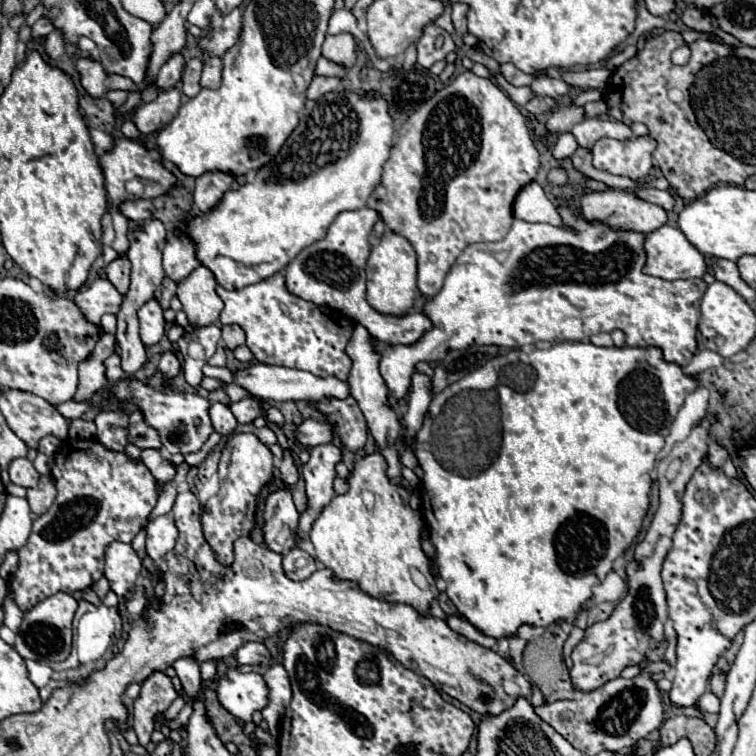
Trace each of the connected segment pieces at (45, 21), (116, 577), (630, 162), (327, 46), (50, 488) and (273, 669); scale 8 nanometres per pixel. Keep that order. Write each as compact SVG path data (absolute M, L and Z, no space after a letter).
M43 16L41 20L37 20L37 24L33 24L33 36L47 36L55 30L55 24L51 22L49 16Z
M111 542L105 550L105 578L111 584L111 590L121 598L133 586L141 572L141 558L125 542Z
M633 136L629 140L599 138L593 148L593 166L615 176L627 176L635 182L643 180L653 168L651 154L655 140L649 136Z
M343 32L337 36L327 36L327 42L323 44L323 56L351 68L357 60L357 44L353 34Z
M41 476L37 488L27 490L27 502L31 506L31 512L39 514L39 516L45 514L51 508L55 496L57 496L57 490L55 490L53 478L51 476Z
M271 664L267 668L267 672L263 674L263 678L265 678L265 684L269 688L269 702L261 710L261 714L269 724L271 738L277 740L279 720L283 718L283 714L285 714L292 699L290 679L287 670L281 664Z

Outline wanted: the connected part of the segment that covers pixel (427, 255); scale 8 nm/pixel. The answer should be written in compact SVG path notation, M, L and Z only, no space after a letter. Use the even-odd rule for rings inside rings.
M465 70L443 90L435 92L429 102L419 106L395 132L391 156L367 206L379 212L389 230L411 242L419 256L419 290L431 298L441 290L451 264L469 244L499 240L507 234L513 222L513 200L525 184L535 180L537 172L539 152L517 106L491 80Z

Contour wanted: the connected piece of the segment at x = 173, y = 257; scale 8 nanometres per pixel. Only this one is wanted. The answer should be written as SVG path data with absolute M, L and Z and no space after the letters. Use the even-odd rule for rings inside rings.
M169 234L165 248L163 248L165 274L173 282L181 284L197 266L199 266L199 262L195 258L195 248L191 246L191 240L187 240L187 236Z

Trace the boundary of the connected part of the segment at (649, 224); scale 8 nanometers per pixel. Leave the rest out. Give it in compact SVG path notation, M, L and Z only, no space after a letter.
M609 190L609 192L585 192L579 198L579 214L587 218L589 222L603 222L611 230L631 230L631 232L641 232L649 234L651 230L657 230L667 222L667 212L661 206L649 204L639 200L635 194L627 190Z

